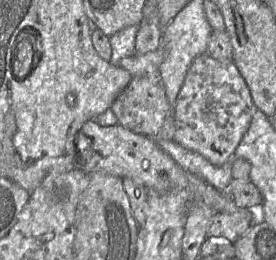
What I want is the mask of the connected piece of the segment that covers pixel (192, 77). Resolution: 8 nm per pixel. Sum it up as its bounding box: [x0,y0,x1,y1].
[174,53,256,166]

